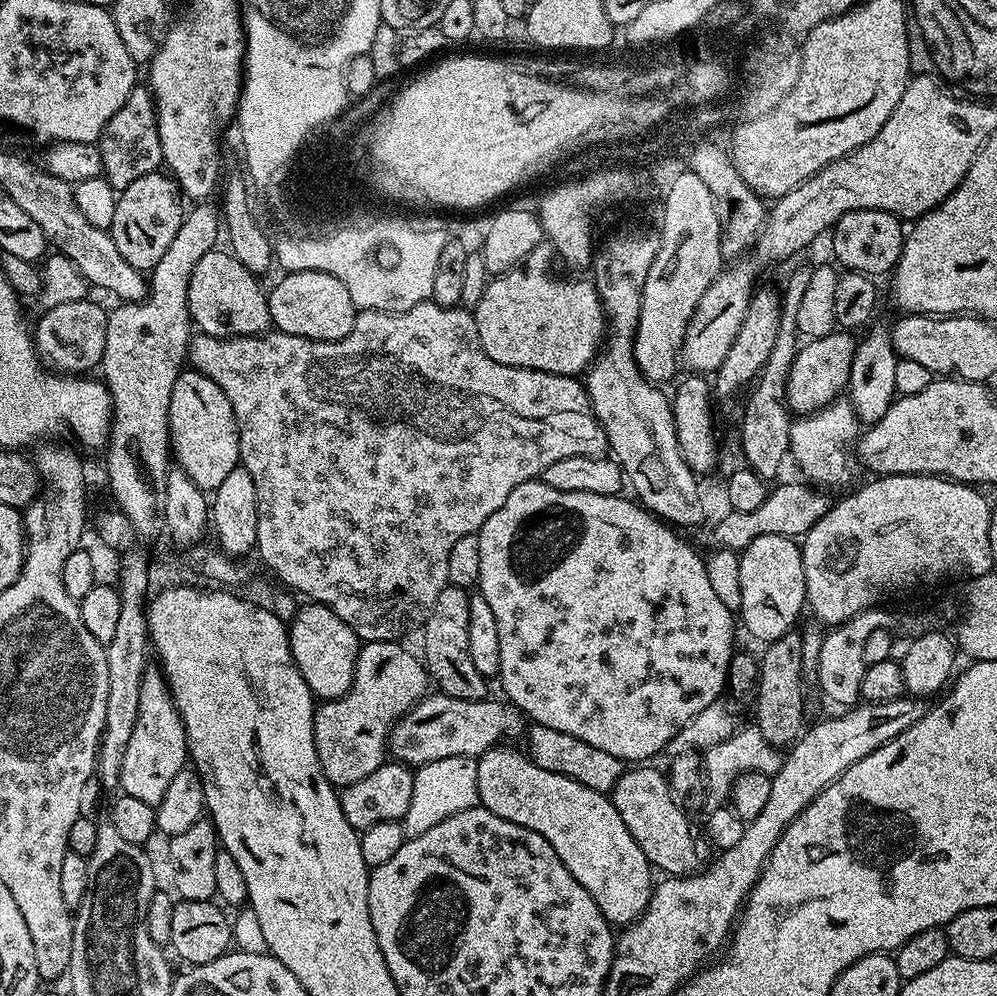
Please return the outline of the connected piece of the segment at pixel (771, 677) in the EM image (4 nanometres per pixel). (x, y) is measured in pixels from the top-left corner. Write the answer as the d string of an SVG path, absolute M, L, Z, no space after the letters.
M799 631L787 632L771 641L763 656L758 660L758 674L755 683L756 720L754 726L769 745L786 748L799 739L804 725L804 683L801 674L801 636Z

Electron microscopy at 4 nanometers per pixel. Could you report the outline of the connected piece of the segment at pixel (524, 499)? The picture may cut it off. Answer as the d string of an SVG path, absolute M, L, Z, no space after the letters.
M540 478L522 482L514 490L510 490L510 498L506 498L506 502L502 502L502 506L498 506L498 510L494 510L494 514L490 514L490 518L486 518L486 522L480 528L478 535L480 538L480 553L482 554L482 570L480 571L478 592L479 595L486 598L486 602L490 602L490 610L494 610L494 622L498 622L498 650L500 651L498 683L504 687L505 694L503 693L503 695L506 697L507 703L519 708L532 724L550 726L550 730L562 730L562 734L574 734L574 738L582 738L582 742L586 742L598 750L606 750L606 754L614 754L614 758L625 762L648 762L651 761L648 760L651 756L656 756L659 752L663 753L667 749L669 742L674 738L674 734L678 734L678 730L682 730L682 726L686 726L686 722L690 722L690 718L694 718L694 714L706 710L706 706L717 703L723 697L720 695L723 692L725 694L728 683L728 667L731 666L734 649L736 648L734 646L736 644L736 624L738 628L738 620L734 613L726 608L725 603L714 594L713 587L709 583L709 575L706 572L705 557L701 554L699 556L679 536L681 533L675 527L669 526L658 516L641 507L635 499L629 498L630 500L627 500L626 497L627 495L624 494L607 496L606 494L590 494L589 492L554 490L554 486L546 486L543 479Z

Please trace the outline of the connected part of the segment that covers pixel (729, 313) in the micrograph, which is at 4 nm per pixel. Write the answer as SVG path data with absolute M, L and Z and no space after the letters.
M913 75L898 106L894 106L890 118L886 118L878 134L869 136L859 148L830 162L825 168L806 178L806 182L794 186L794 190L790 190L773 203L776 204L773 208L771 206L767 209L762 231L754 244L757 261L740 258L732 264L733 268L725 267L720 277L710 286L710 290L702 294L702 302L698 302L690 318L688 332L684 335L684 345L680 347L680 359L683 367L688 367L689 373L715 373L716 369L722 366L726 354L730 354L730 346L734 346L734 338L738 338L742 318L746 318L746 310L752 301L752 283L760 272L760 264L768 264L771 260L784 260L802 248L807 249L818 234L837 224L842 214L850 214L854 210L886 210L899 216L901 221L915 222L925 216L931 208L939 206L958 187L958 176L964 176L962 170L966 170L966 166L972 164L956 164L956 148L948 148L946 132L940 132L940 95L945 91L945 85L935 75Z

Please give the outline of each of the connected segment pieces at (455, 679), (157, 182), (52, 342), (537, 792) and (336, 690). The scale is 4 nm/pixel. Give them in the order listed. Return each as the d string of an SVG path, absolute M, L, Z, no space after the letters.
M451 586L438 594L430 614L424 619L424 652L422 659L428 669L431 683L436 684L443 695L463 700L483 700L489 695L489 681L474 666L470 658L470 602L469 593L462 588Z
M163 171L142 174L142 178L130 182L130 186L123 188L116 197L114 222L110 229L118 254L122 254L122 258L138 271L151 273L158 258L162 258L170 242L174 242L174 234L178 234L184 225L186 207L183 203L180 185Z
M89 298L49 308L42 315L34 326L33 343L37 355L49 367L64 374L86 374L90 368L99 367L106 344L108 315L105 308Z
M497 746L475 757L479 807L542 834L554 846L554 854L562 858L566 870L598 902L598 910L609 924L633 924L646 910L654 887L654 869L642 854L642 846L634 842L634 834L626 830L626 822L605 793L590 790L590 786L582 786L569 776L542 770L531 756L520 752L516 746Z
M315 602L305 605L297 610L292 624L290 620L287 625L292 657L317 701L336 700L352 688L354 666L362 641L350 626L346 626L346 622L342 622L342 618L338 618L338 614L334 614L334 610Z

